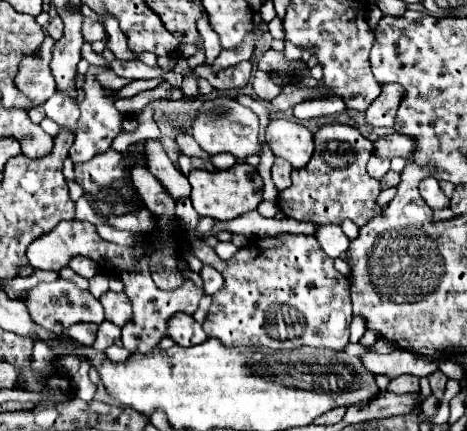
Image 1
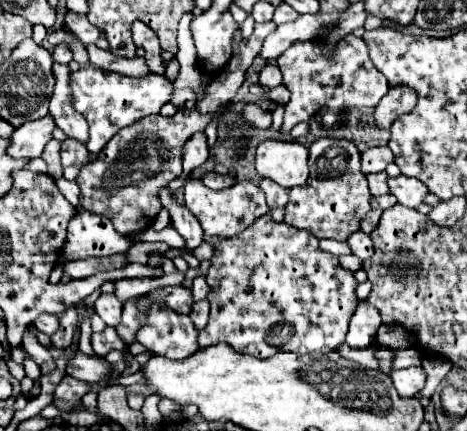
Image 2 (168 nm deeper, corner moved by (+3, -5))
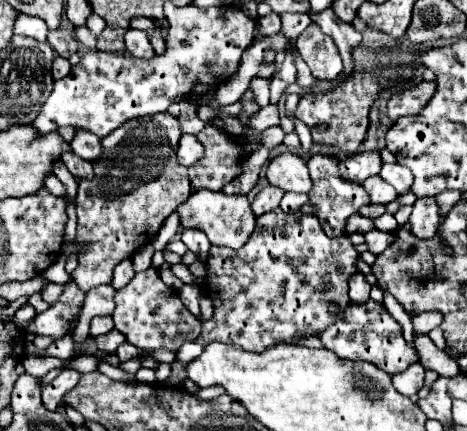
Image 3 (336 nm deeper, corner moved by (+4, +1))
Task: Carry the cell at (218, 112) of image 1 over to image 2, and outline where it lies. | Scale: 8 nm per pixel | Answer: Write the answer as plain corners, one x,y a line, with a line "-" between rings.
191,138
183,146
183,169
184,174
191,173
191,169
199,168
207,160
207,140

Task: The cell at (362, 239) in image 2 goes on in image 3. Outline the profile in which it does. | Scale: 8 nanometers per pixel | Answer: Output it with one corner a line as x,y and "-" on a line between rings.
370,230
364,234
364,242
368,246
370,252
374,254
380,254
390,242
392,242
392,236
388,236
388,232
380,232
380,230

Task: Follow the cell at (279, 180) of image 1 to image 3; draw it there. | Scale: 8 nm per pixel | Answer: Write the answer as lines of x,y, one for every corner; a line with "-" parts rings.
268,184
252,202
252,210
256,212
256,216
260,214
266,214
266,212
272,212
280,206
280,200
282,200
284,192
280,192
280,188
274,188
272,184

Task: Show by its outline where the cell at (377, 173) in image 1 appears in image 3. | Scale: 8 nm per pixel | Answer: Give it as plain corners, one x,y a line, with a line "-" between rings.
370,176
368,180
364,180
362,184
366,188
366,192
370,194
374,204
388,204
396,198
396,192
390,184
386,184
384,180
380,180
380,176

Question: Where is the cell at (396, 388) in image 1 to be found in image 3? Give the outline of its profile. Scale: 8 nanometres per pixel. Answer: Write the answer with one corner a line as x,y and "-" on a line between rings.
420,362
412,364
404,372
398,372
396,376
392,376
396,390
400,394
404,394
404,396
414,396
422,388
422,384
424,384
424,372
426,370
424,370
424,366

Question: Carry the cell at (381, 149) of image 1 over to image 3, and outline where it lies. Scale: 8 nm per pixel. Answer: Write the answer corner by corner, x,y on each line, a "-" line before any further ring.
366,150
342,158
340,176
352,182
364,182
368,176
378,174
380,168
382,168
380,150

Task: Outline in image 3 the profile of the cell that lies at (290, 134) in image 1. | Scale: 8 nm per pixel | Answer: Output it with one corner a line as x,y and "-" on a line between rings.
282,152
272,158
266,168
266,178
284,192
310,192
312,188
306,160
294,152

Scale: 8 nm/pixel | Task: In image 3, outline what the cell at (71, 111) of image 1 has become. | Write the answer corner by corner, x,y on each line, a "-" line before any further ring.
72,150
64,152
62,162
66,164
66,168
76,176
76,178
92,178
92,164
88,164
88,160
80,160

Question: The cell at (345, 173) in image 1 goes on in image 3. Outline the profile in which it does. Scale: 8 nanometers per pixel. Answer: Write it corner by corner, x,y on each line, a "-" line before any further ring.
312,154
308,158
308,168
310,168
310,178
314,182
312,192
308,194
308,202
300,208
300,212
316,214
320,220
320,226
324,228
326,236
346,236
346,220
358,212
360,206
370,204
368,192
364,192
362,184
352,184
350,180
344,180
338,172
338,162
340,158
328,156
328,154

